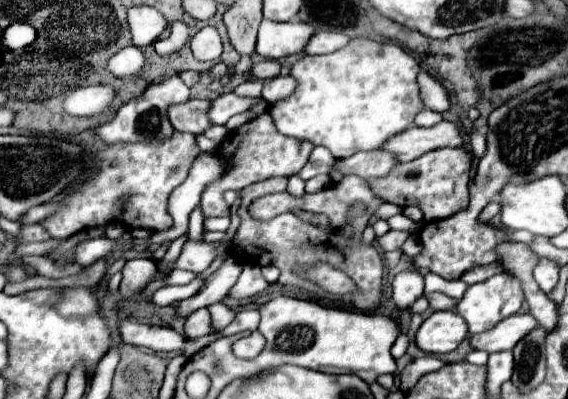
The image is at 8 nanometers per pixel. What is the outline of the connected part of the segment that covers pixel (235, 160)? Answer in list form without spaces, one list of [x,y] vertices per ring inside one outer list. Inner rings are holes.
[[[264,112],[262,116],[258,116],[256,120],[240,126],[238,130],[232,130],[222,146],[220,152],[226,160],[226,170],[224,174],[206,186],[204,194],[202,194],[202,210],[206,216],[224,216],[230,214],[228,212],[228,204],[224,202],[222,194],[226,190],[242,190],[254,182],[272,178],[272,176],[292,176],[298,174],[302,170],[302,166],[308,162],[308,150],[312,150],[314,144],[306,142],[306,140],[296,140],[292,136],[284,136],[276,130],[272,116],[268,112]],[[240,132],[240,134],[238,134]]]

